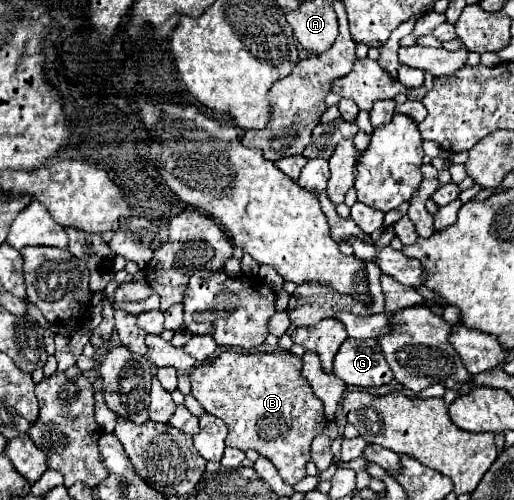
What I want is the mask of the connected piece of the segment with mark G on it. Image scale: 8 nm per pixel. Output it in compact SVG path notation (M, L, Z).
M348 337L334 357L332 373L356 387L380 387L394 379L376 339L356 341Z

